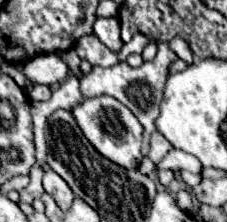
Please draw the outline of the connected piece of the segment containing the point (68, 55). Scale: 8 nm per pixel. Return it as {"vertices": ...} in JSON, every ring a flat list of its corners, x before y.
{"vertices":[[73,49,68,50,68,52,64,52,61,59,65,62,65,64,67,64,78,79,82,77,83,73,79,69,81,59]]}

